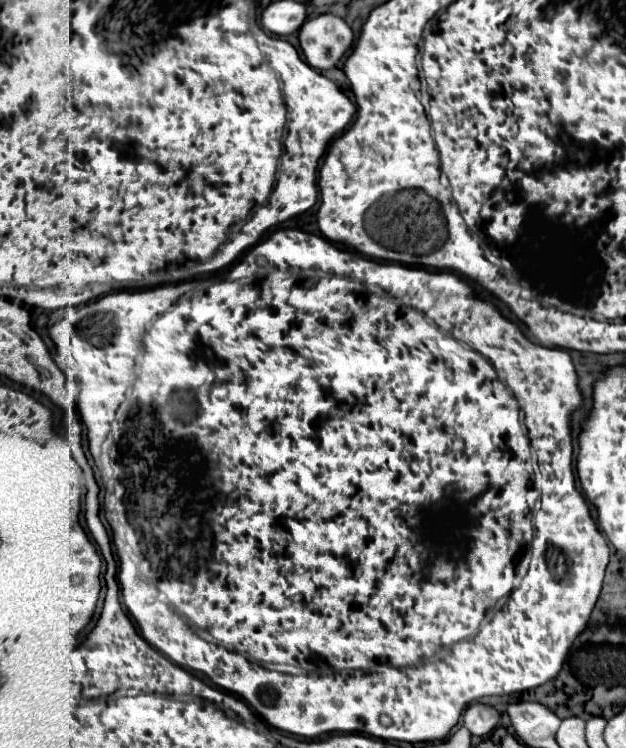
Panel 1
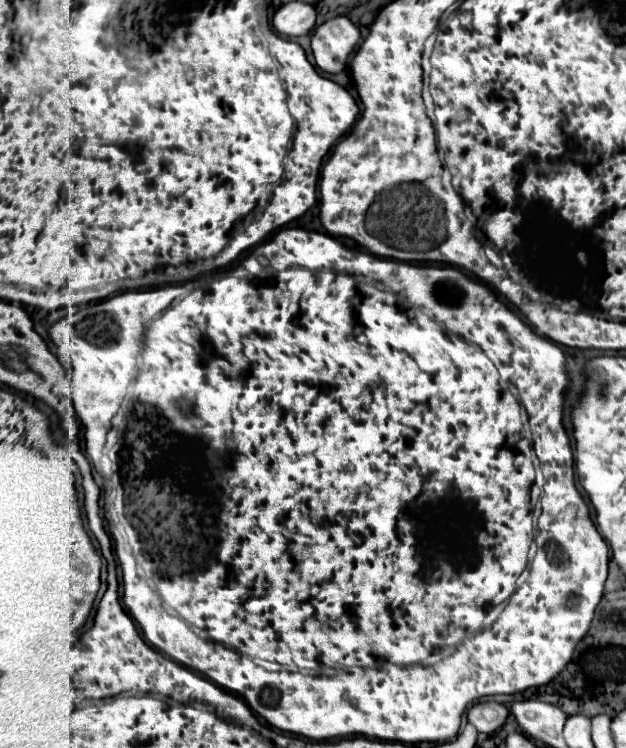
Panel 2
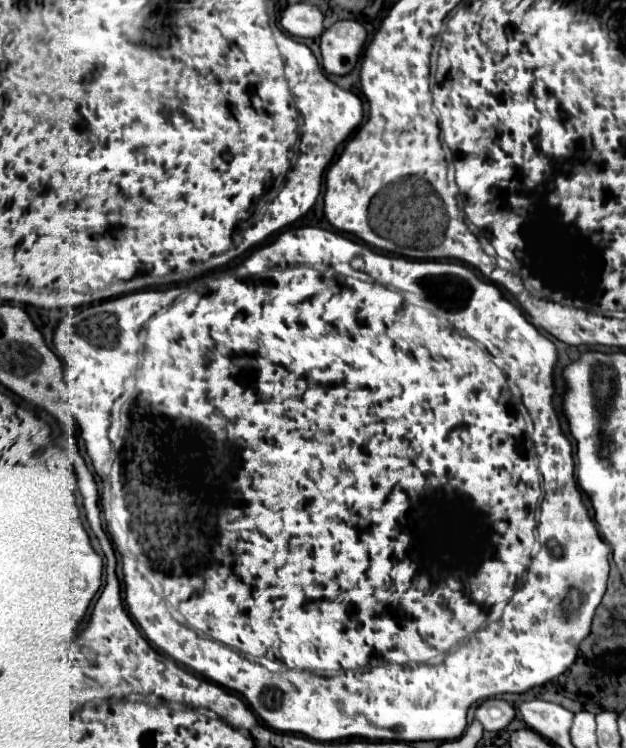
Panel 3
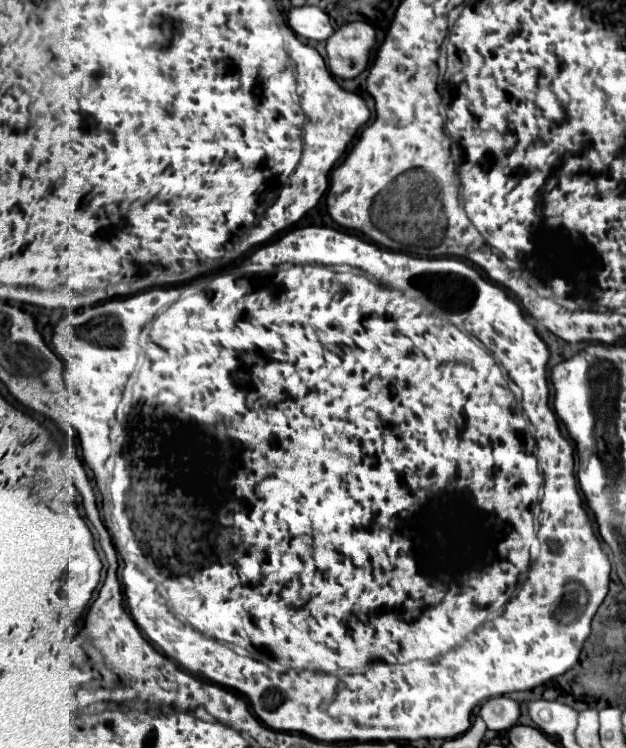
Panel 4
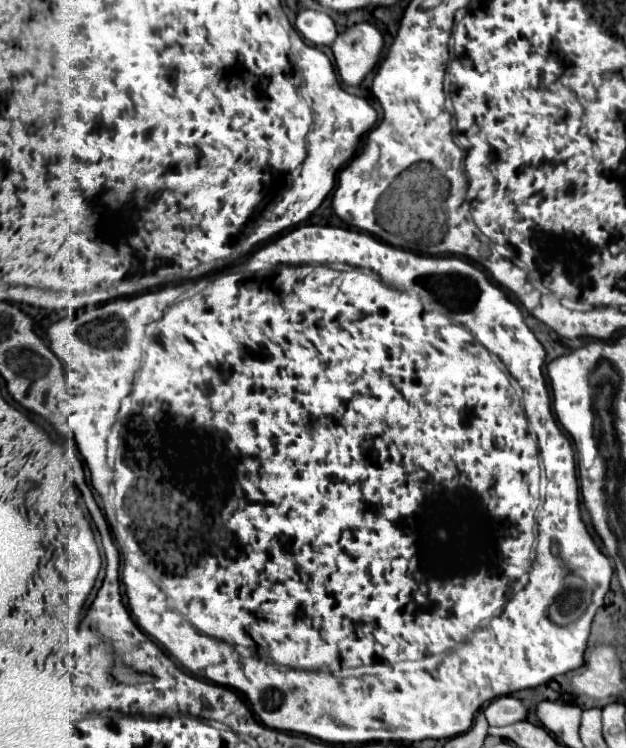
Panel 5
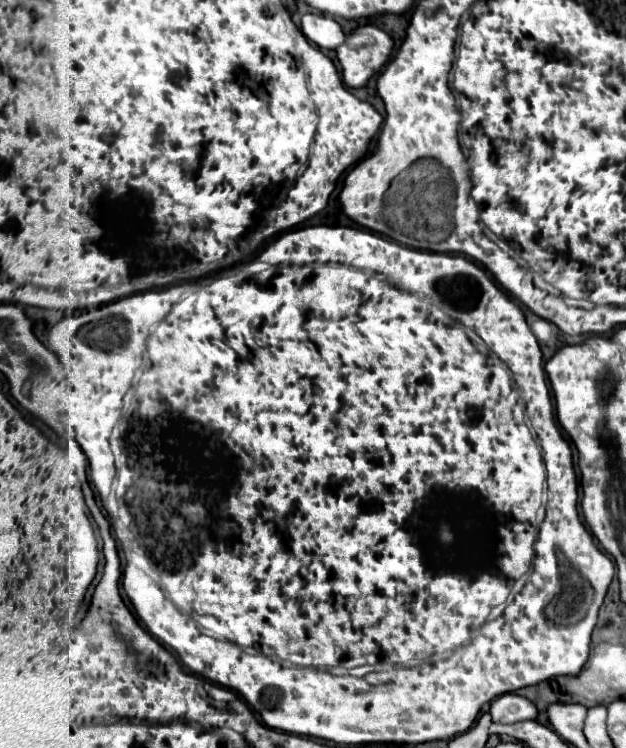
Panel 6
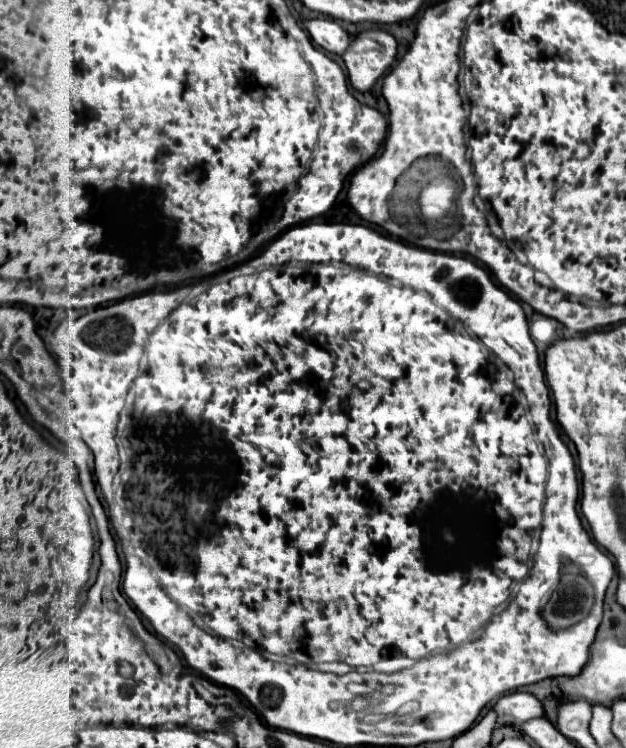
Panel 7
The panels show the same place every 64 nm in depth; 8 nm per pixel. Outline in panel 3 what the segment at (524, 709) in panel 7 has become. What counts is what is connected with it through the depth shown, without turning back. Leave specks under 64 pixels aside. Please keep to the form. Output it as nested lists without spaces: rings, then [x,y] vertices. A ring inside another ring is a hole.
[[[490,698],[476,708],[474,718],[484,726],[484,730],[496,732],[496,730],[502,730],[510,724],[510,720],[514,718],[514,712],[516,710],[512,704],[508,704],[504,700]]]

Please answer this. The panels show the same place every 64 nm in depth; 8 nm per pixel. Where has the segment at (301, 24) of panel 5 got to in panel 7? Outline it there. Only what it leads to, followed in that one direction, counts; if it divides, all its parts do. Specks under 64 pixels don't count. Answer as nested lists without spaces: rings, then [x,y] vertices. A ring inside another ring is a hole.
[[[330,18],[308,20],[306,32],[320,48],[334,52],[334,54],[342,54],[344,48],[348,48],[350,44],[350,36],[340,28],[336,20],[330,20]]]

